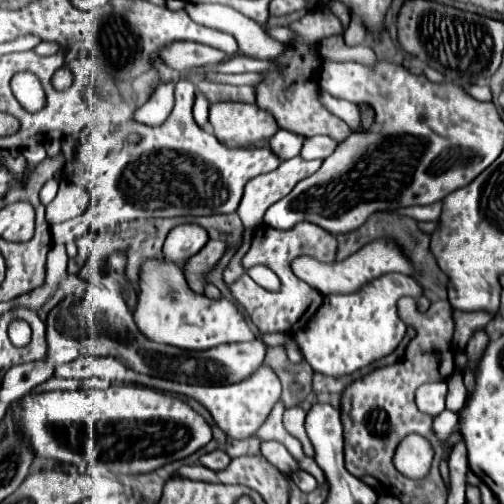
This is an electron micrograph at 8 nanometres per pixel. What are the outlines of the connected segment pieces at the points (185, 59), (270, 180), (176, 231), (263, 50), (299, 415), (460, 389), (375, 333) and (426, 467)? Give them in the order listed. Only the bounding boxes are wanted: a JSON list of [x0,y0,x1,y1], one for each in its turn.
[[161,41,225,69],[237,157,323,229],[163,223,209,261],[187,3,287,59],[283,407,313,457],[447,371,467,411],[295,273,423,377],[395,435,434,479]]

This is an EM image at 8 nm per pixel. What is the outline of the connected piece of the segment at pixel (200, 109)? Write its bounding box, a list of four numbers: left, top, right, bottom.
[193,93,209,129]

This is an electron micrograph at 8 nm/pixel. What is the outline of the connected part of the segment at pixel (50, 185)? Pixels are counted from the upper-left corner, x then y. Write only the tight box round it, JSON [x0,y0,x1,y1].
[41,179,59,205]

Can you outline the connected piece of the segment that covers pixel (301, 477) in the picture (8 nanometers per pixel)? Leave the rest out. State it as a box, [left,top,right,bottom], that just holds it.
[289,473,317,491]

